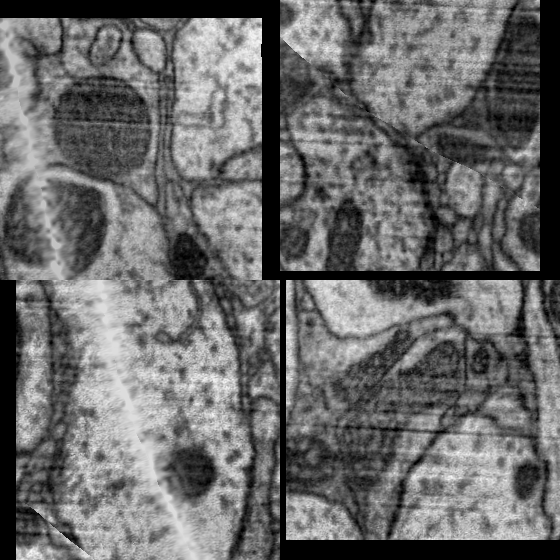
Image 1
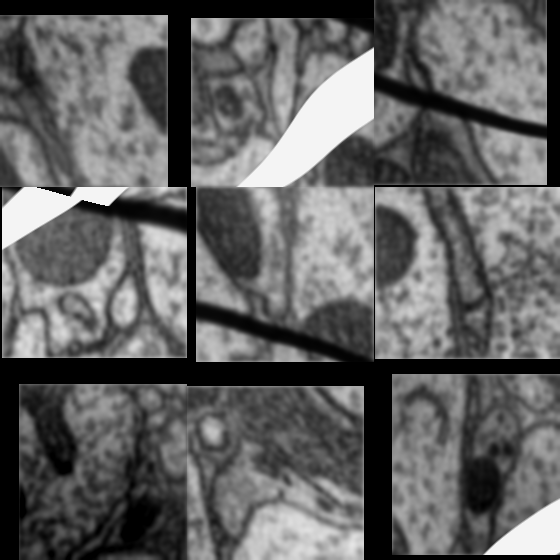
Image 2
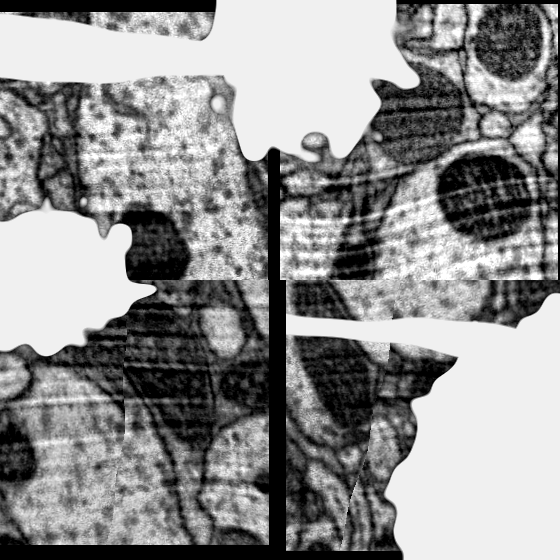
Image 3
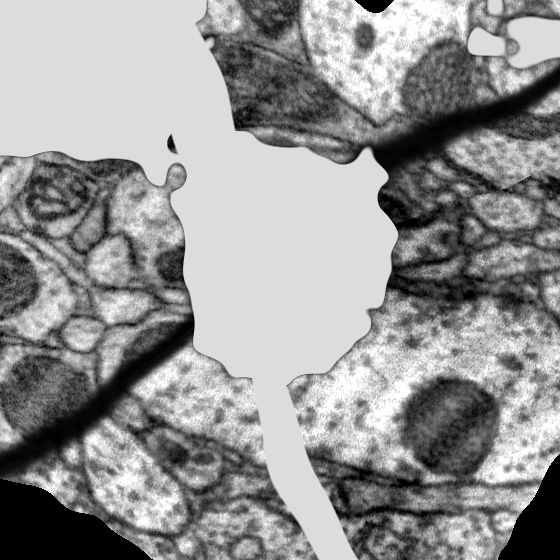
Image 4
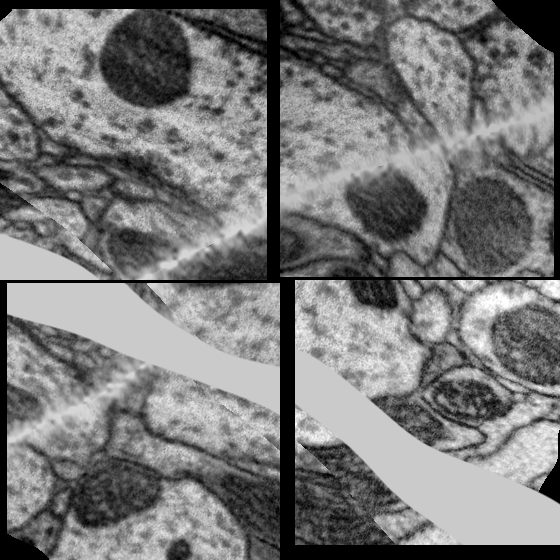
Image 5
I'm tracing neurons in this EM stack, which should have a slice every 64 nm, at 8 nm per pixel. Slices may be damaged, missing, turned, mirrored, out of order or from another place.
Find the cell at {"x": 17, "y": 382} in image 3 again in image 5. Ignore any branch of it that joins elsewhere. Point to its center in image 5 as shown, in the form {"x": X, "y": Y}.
{"x": 432, "y": 315}

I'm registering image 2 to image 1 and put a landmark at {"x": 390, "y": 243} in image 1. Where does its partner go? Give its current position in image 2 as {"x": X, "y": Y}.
{"x": 96, "y": 413}

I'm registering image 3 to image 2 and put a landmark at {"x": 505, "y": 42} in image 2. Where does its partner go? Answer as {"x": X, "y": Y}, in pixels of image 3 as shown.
{"x": 409, "y": 296}

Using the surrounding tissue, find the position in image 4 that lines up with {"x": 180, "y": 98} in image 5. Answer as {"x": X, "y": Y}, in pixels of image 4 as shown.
{"x": 406, "y": 394}

